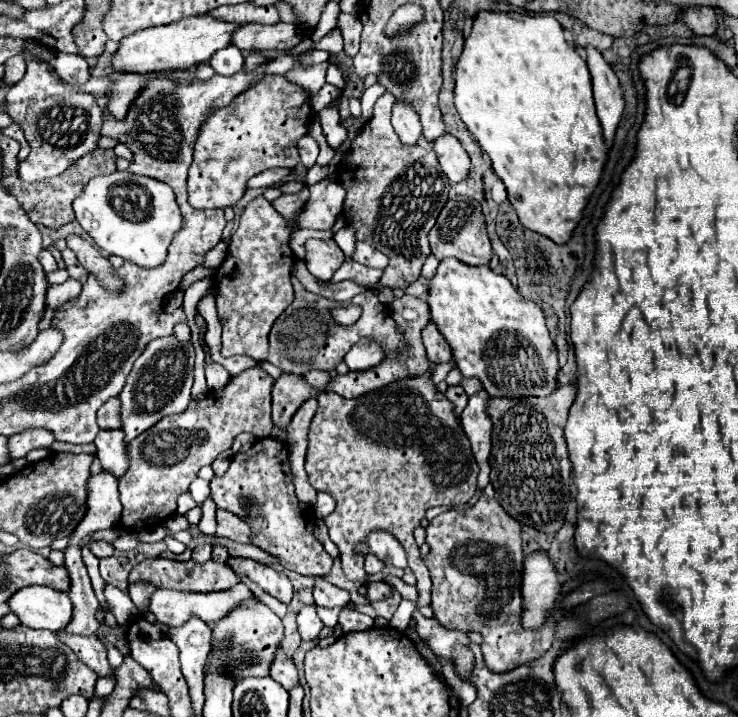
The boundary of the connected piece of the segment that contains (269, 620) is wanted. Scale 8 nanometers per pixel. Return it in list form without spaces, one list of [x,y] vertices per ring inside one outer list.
[[[252,598],[252,600],[244,600],[244,604],[236,606],[228,616],[224,616],[224,620],[220,620],[214,628],[216,632],[216,640],[224,638],[224,636],[232,636],[232,674],[236,680],[242,680],[246,676],[268,676],[268,668],[272,664],[272,656],[276,652],[276,648],[280,646],[282,634],[284,634],[284,626],[282,620],[268,608],[264,606],[260,600]]]

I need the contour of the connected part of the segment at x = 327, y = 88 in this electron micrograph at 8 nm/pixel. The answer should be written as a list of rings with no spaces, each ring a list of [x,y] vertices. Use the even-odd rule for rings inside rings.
[[[325,84],[317,94],[310,96],[313,111],[318,113],[329,105],[332,100],[340,96],[343,96],[343,92],[340,89],[331,84]]]

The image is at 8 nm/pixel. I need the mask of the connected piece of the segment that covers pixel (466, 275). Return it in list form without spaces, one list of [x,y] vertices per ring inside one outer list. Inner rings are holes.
[[[456,258],[440,262],[438,272],[428,280],[430,296],[428,306],[432,322],[452,348],[454,362],[464,378],[478,378],[490,396],[520,398],[520,396],[550,396],[558,388],[558,356],[556,344],[546,328],[544,312],[538,304],[522,298],[510,280],[502,274],[492,272],[488,266],[468,266]]]

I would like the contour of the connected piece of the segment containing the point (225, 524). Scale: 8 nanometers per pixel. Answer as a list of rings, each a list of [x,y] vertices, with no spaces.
[[[216,510],[216,534],[214,536],[222,536],[240,544],[248,544],[250,542],[250,528],[244,520],[240,520],[238,516],[234,516],[228,510]]]

